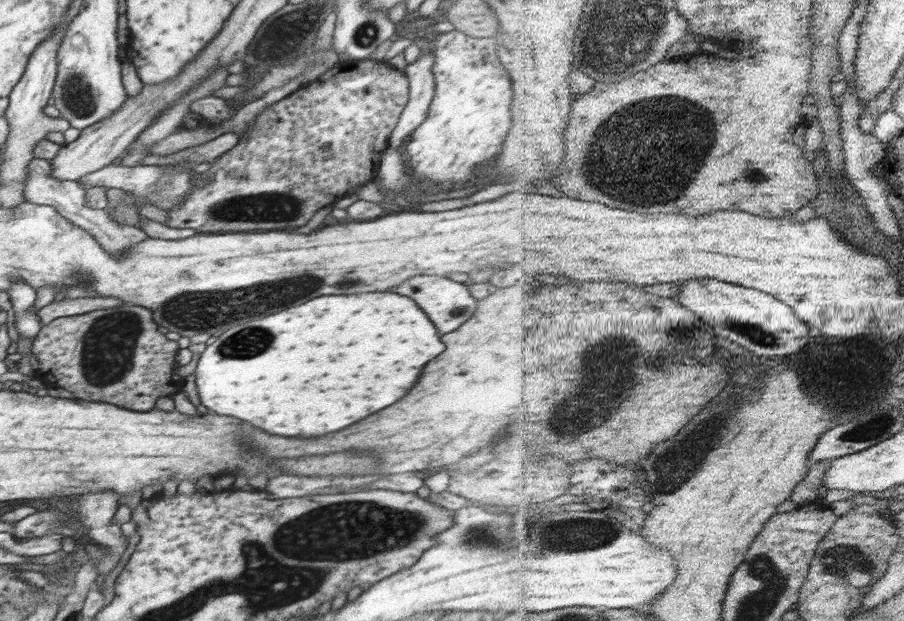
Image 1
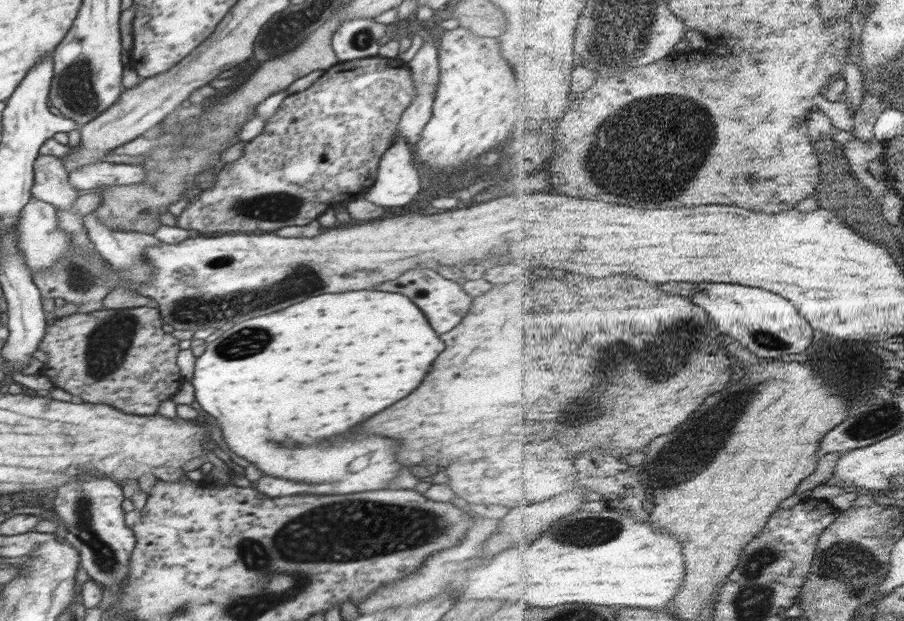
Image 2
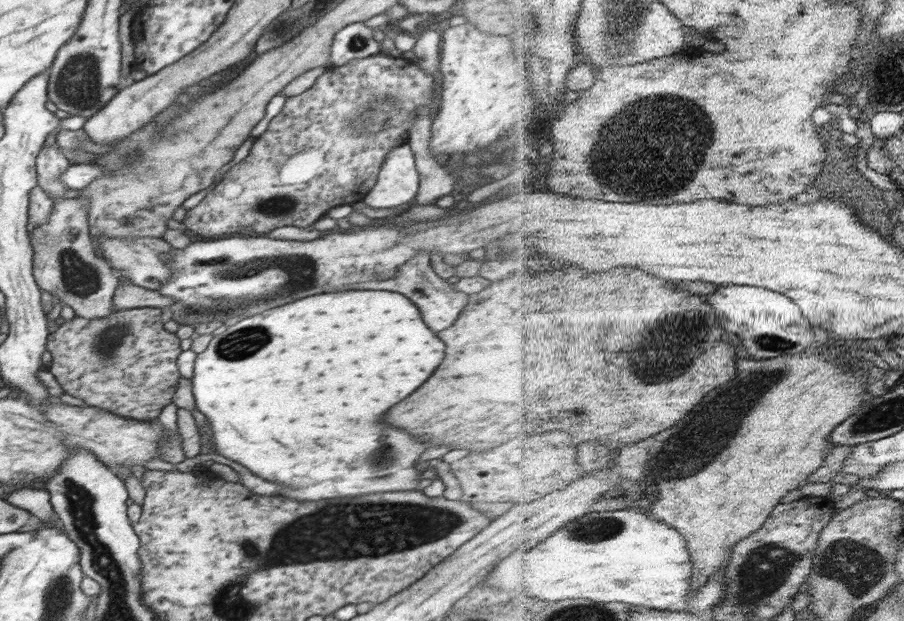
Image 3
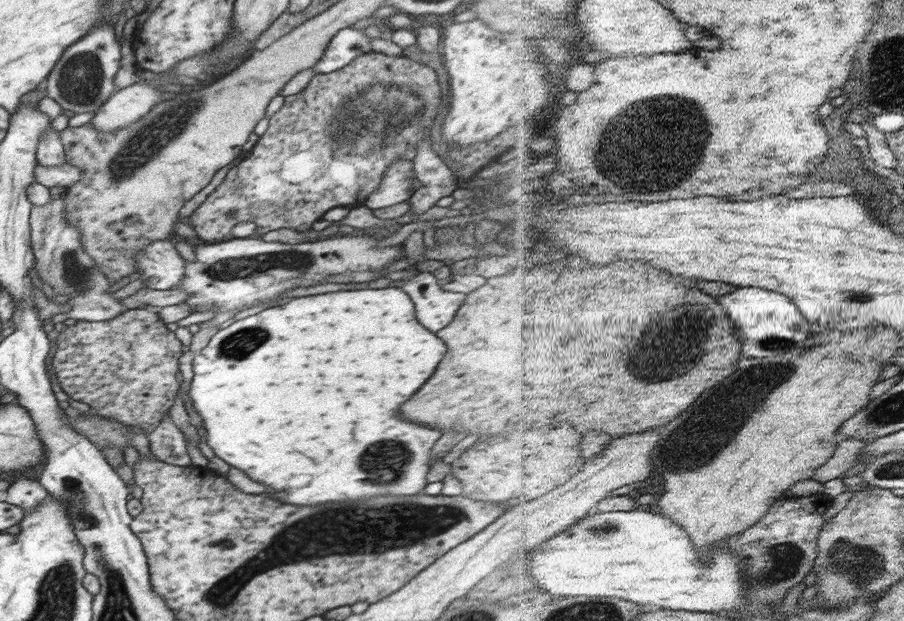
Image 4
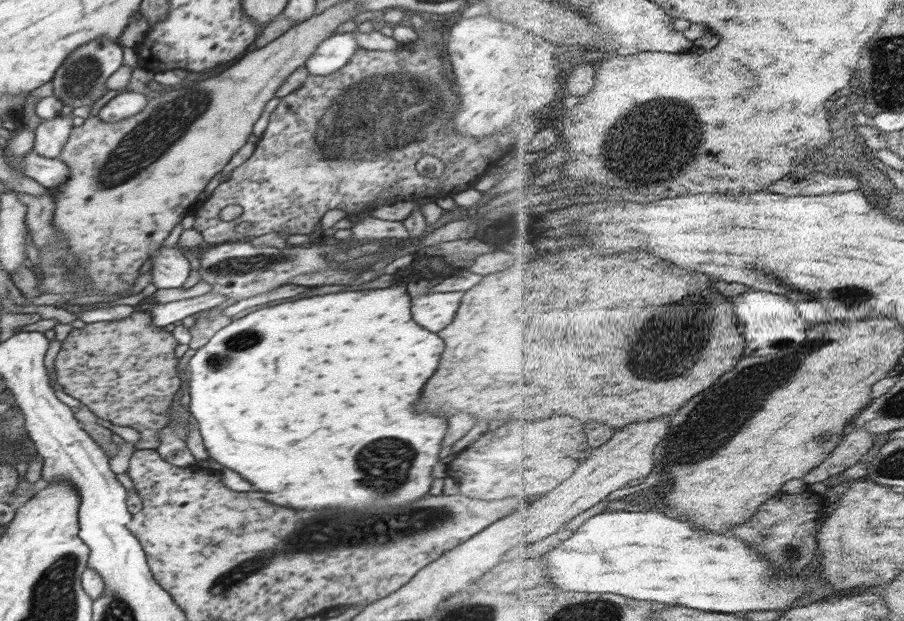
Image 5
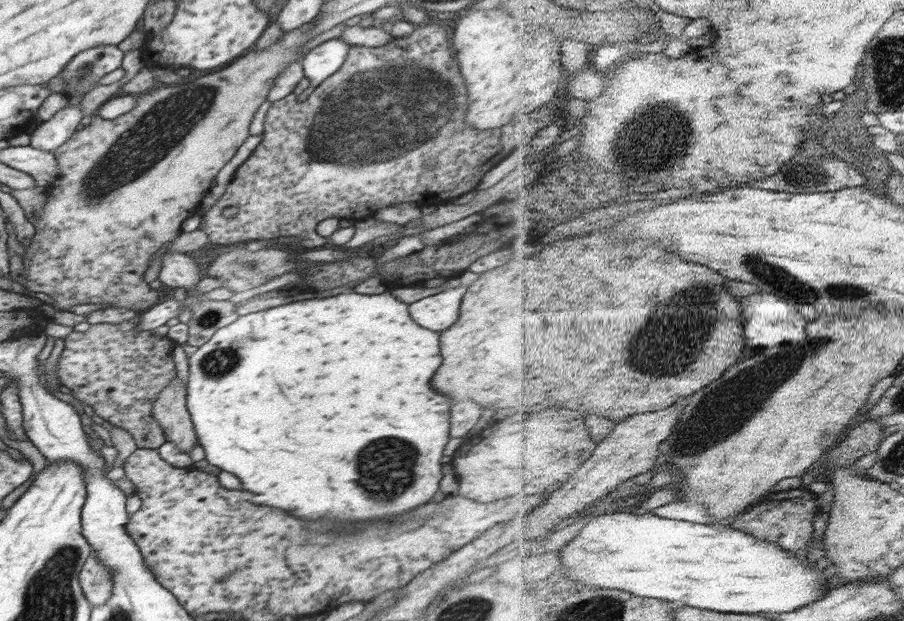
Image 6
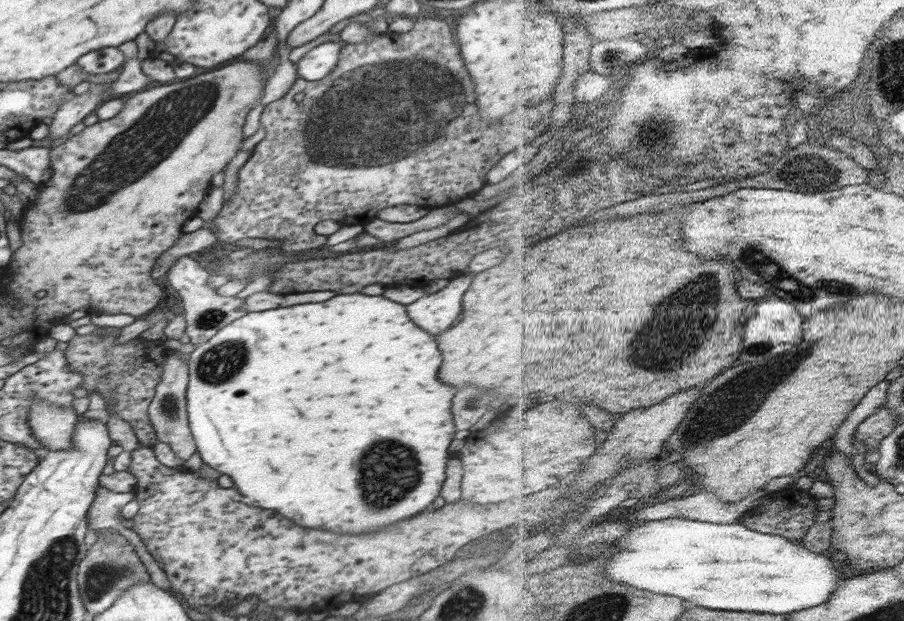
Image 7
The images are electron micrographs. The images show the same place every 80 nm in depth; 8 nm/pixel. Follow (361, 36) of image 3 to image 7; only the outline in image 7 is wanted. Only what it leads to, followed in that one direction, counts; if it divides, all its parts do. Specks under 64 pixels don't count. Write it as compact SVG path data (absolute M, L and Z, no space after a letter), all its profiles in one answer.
M326 41L307 52L297 63L298 76L307 81L322 80L338 64L341 44Z

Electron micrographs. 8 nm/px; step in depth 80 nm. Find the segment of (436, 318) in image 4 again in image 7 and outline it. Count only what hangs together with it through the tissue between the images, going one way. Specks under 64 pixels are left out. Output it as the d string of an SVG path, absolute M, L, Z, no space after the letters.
M471 271L454 275L444 289L408 304L406 310L410 320L430 334L442 334L448 330L462 312L463 296L470 287L472 276Z

